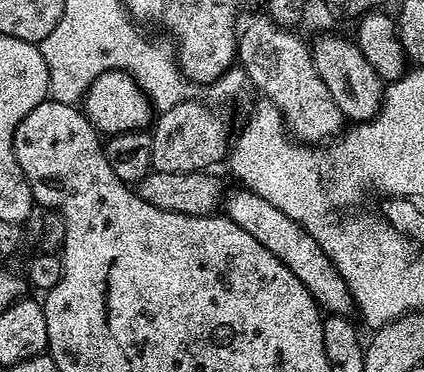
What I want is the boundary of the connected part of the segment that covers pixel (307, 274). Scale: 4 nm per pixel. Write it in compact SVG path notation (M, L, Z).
M245 189L237 190L225 196L224 214L232 221L236 221L240 229L248 229L248 233L252 233L252 237L256 237L260 245L276 253L276 257L284 261L284 265L288 265L288 269L292 269L296 277L300 277L300 281L306 286L308 293L312 293L312 297L323 312L349 316L355 310L352 293L348 293L348 285L344 285L344 277L336 273L336 267L332 265L332 261L328 261L324 249L316 245L312 233L308 233L300 224L292 221L292 217L280 213L276 205L268 205L264 197Z

